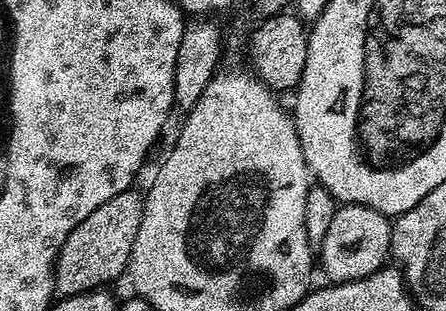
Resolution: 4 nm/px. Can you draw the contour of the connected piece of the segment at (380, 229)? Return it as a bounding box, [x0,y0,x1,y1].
[317,204,392,283]

